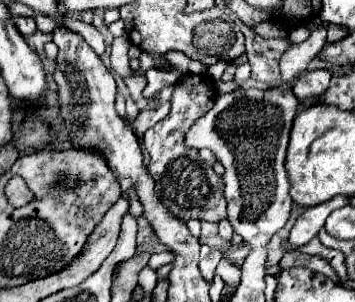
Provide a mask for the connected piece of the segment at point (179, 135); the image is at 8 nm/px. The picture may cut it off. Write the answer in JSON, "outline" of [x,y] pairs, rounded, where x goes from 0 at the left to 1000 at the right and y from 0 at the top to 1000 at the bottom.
{"outline":[[[521,245],[487,278],[482,318],[482,364],[476,377],[448,397],[431,424],[420,424],[403,450],[403,477],[420,503],[420,570],[437,596],[437,642],[504,728],[583,728],[617,735],[634,709],[634,649],[628,649],[628,596],[589,556],[555,510],[555,497],[527,497],[515,483],[515,450],[532,417],[566,391],[583,364],[594,364],[611,325],[606,265],[589,245]]]}

